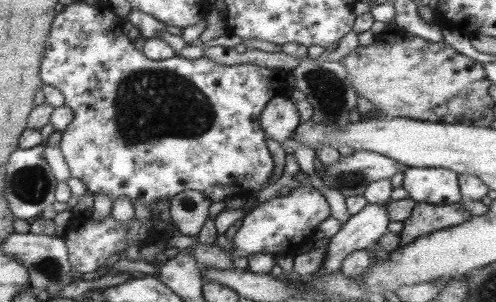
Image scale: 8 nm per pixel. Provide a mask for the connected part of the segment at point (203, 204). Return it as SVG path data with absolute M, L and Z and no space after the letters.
M183 190L169 199L170 220L179 234L195 240L208 218L209 205L209 200L200 192Z

